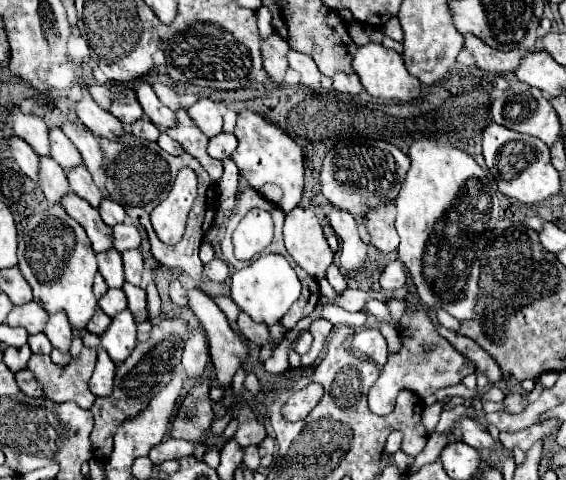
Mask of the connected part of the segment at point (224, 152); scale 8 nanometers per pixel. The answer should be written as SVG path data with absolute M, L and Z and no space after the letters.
M221 132L217 134L217 138L211 138L209 140L209 156L211 158L217 158L217 160L225 160L233 154L237 146L237 138L233 134L227 134L227 132Z

